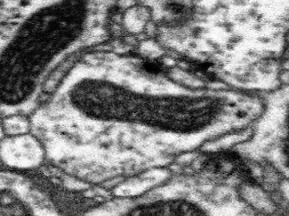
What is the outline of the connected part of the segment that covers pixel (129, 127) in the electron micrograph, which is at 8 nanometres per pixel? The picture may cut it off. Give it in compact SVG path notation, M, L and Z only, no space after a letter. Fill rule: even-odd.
M112 51L100 53L92 53L92 55L84 55L80 57L74 67L72 67L67 75L64 75L60 84L56 87L56 90L51 93L51 97L46 102L42 102L29 116L30 133L37 137L42 143L45 152L45 161L49 165L54 165L58 169L62 169L64 173L80 179L80 181L86 181L86 183L99 184L102 181L108 181L118 175L135 176L137 173L144 171L147 168L153 167L167 167L170 165L170 161L180 153L184 151L197 150L202 143L206 141L212 141L220 135L226 135L226 132L234 130L241 130L248 127L251 123L261 114L263 110L263 103L261 97L257 95L247 95L242 93L241 90L236 88L231 89L188 89L179 83L176 83L166 76L168 69L163 68L158 62L144 60L136 54L119 55Z

